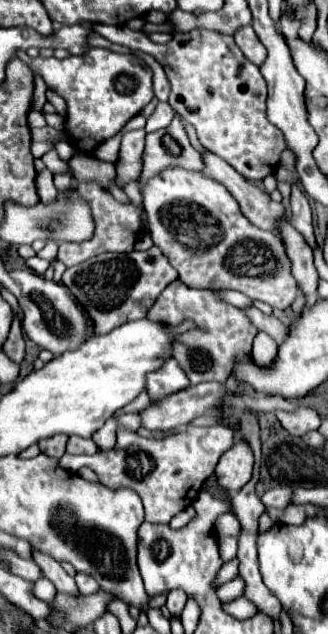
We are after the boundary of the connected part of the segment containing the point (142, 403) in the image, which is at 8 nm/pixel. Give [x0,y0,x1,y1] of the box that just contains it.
[114,389,150,416]

